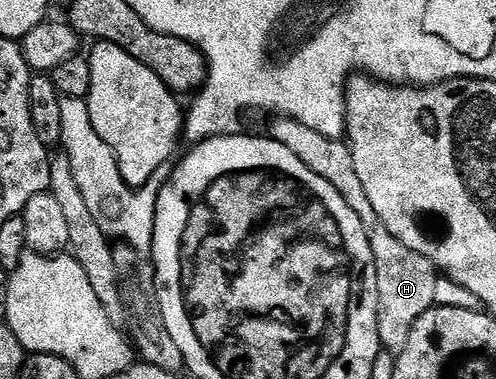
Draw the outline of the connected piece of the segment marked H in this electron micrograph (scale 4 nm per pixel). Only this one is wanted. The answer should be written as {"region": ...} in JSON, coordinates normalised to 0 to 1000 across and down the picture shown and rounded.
{"region":[[[560,309],[556,325],[556,346],[548,356],[552,369],[563,372],[573,388],[581,388],[581,398],[589,398],[589,409],[597,409],[597,420],[605,420],[605,430],[613,430],[613,441],[621,441],[621,451],[637,451],[637,462],[645,462],[645,472],[661,472],[661,483],[669,483],[669,493],[677,493],[677,504],[685,504],[685,515],[694,515],[694,536],[702,536],[702,546],[710,546],[710,557],[718,557],[718,567],[726,567],[726,588],[734,588],[758,694],[762,881],[776,929],[796,937],[808,931],[810,918],[823,905],[823,884],[831,873],[839,842],[847,842],[847,831],[877,813],[875,792],[879,789],[879,747],[887,728],[885,712],[877,710],[875,697],[861,678],[847,673],[831,652],[819,652],[815,641],[806,641],[806,631],[798,631],[798,620],[790,620],[782,609],[782,599],[774,599],[774,588],[766,588],[758,557],[750,557],[750,536],[742,536],[742,512],[734,504],[734,483],[726,483],[726,462],[718,456],[718,430],[710,420],[710,398],[696,369],[645,356],[641,346],[629,346],[629,335],[613,335],[609,325],[589,317],[587,309]]]}

